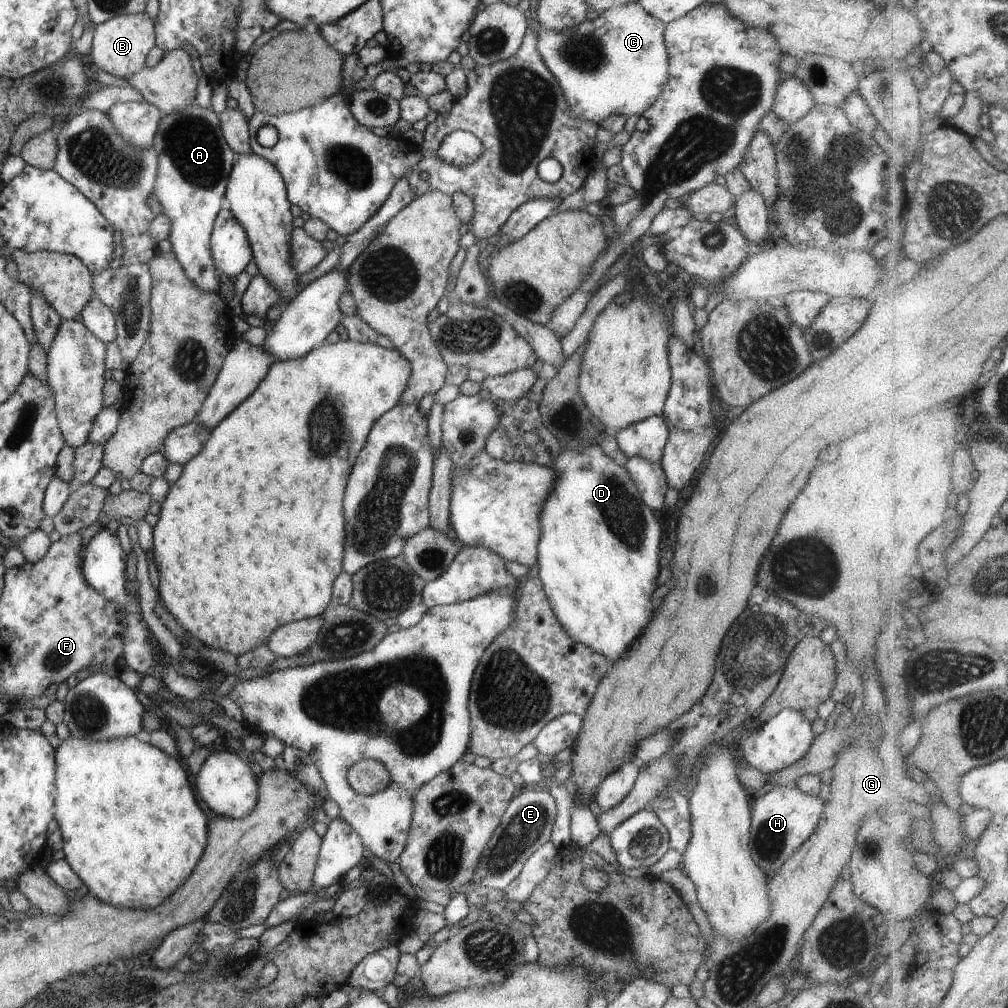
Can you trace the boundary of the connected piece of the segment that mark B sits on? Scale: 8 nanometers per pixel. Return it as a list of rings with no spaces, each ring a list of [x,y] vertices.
[[[143,13],[117,15],[95,26],[92,34],[91,52],[87,59],[93,69],[99,68],[115,78],[126,79],[141,70],[149,50],[154,45],[154,24]]]

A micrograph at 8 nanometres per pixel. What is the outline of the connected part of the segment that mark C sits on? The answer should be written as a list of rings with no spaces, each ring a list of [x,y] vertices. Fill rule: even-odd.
[[[637,2],[615,5],[600,11],[594,20],[585,19],[559,32],[540,28],[536,51],[561,87],[572,117],[599,124],[610,114],[623,115],[625,118],[633,114],[641,116],[644,109],[659,96],[668,75],[668,54],[663,36],[665,27],[666,24],[647,14]]]

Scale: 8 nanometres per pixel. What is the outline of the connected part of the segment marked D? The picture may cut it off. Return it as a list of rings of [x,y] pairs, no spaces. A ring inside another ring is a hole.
[[[591,446],[589,450],[585,447],[580,453],[575,451],[563,450],[553,462],[551,462],[551,471],[556,474],[554,484],[551,485],[550,493],[542,502],[542,509],[538,518],[540,524],[540,537],[537,543],[537,574],[538,579],[542,582],[544,593],[547,595],[549,606],[559,621],[559,624],[564,628],[567,636],[571,640],[584,644],[593,652],[604,656],[612,664],[615,662],[621,653],[624,653],[631,642],[643,632],[643,626],[651,620],[651,616],[655,614],[655,604],[651,602],[651,594],[655,590],[655,582],[657,582],[657,574],[659,574],[659,540],[661,540],[661,528],[657,524],[657,520],[653,517],[652,510],[642,503],[639,498],[639,493],[634,487],[634,482],[624,469],[624,466],[619,466],[613,459],[607,458],[604,452]]]

